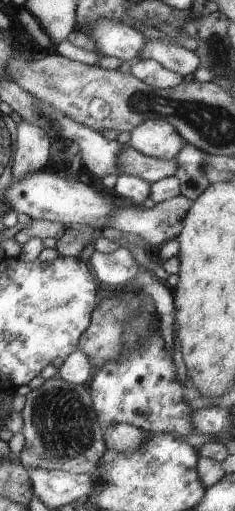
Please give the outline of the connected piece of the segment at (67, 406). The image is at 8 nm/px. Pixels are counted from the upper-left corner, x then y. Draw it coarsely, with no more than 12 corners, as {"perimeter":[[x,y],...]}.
{"perimeter":[[87,384],[26,395],[25,467],[85,474],[107,442]]}

